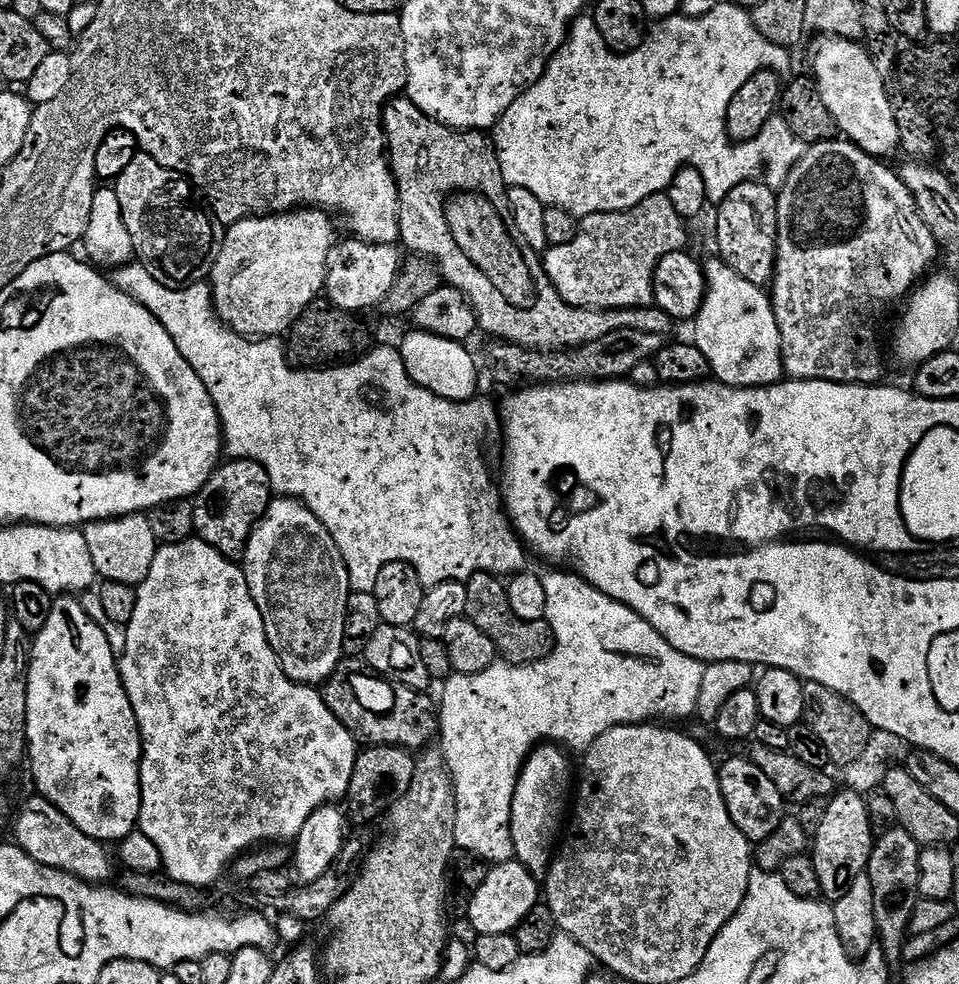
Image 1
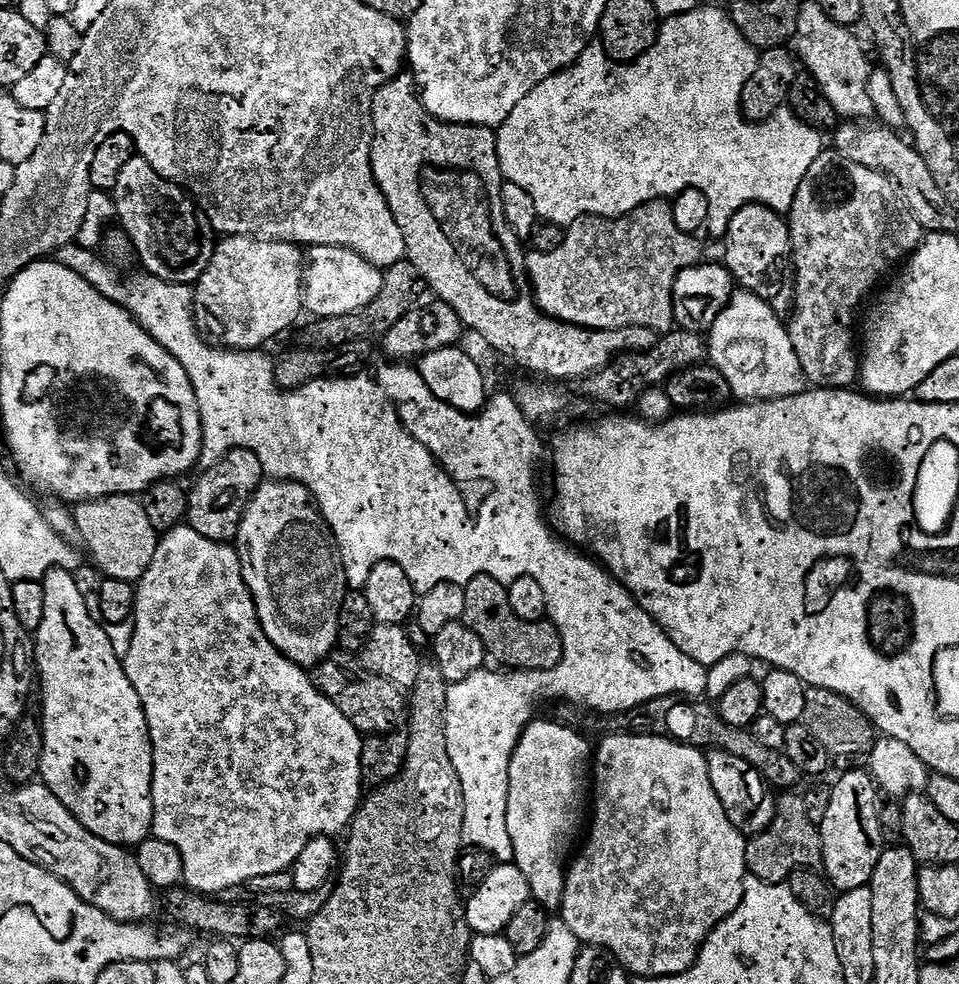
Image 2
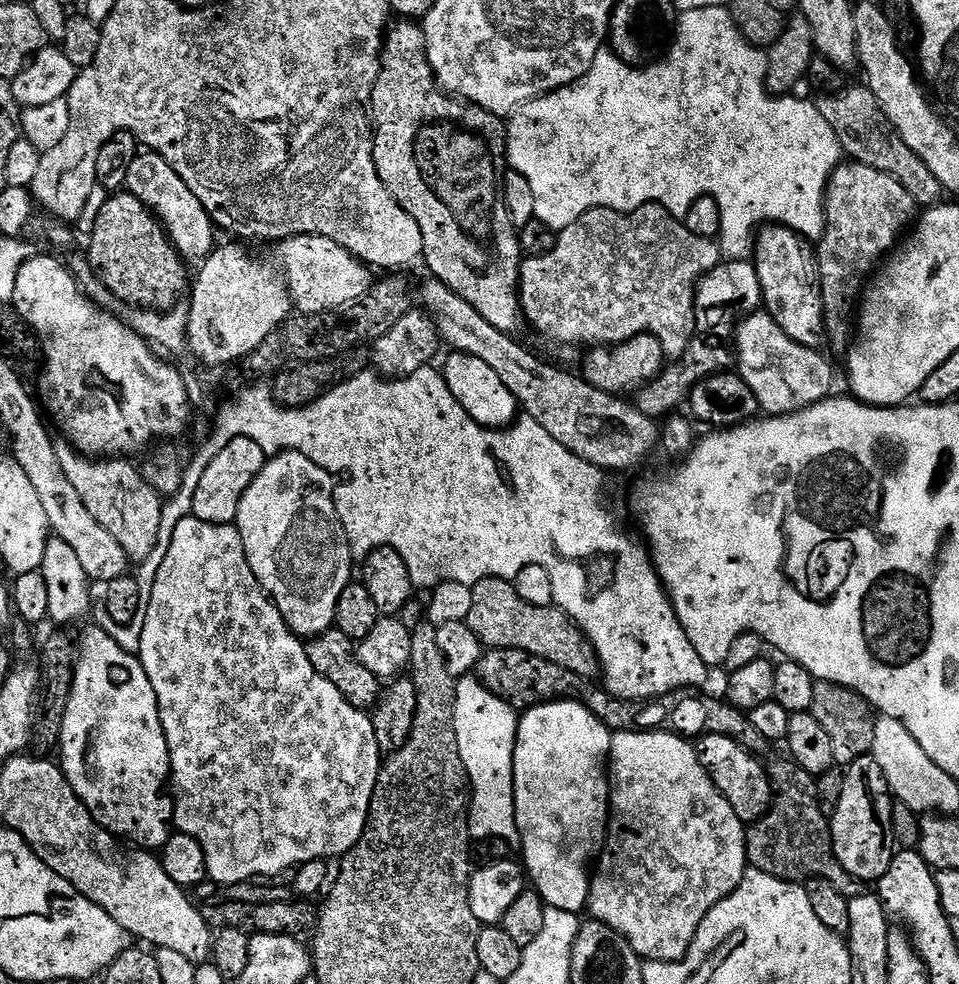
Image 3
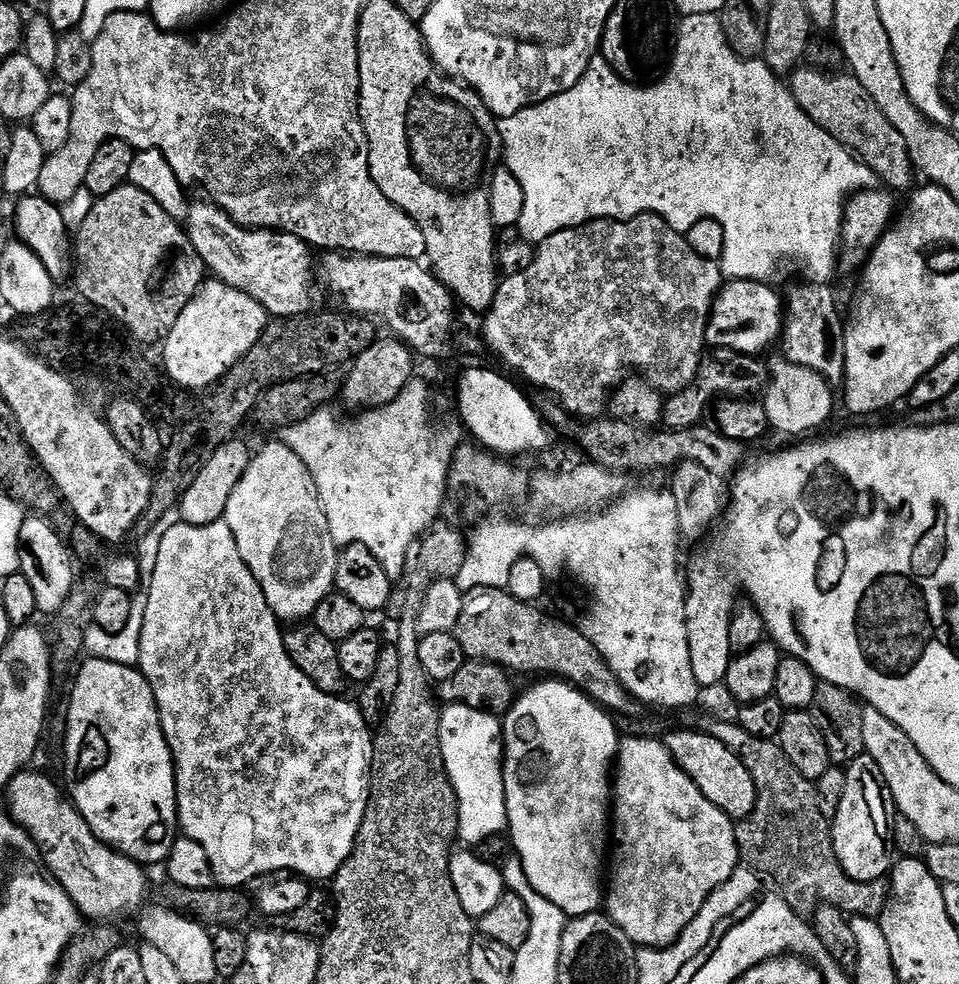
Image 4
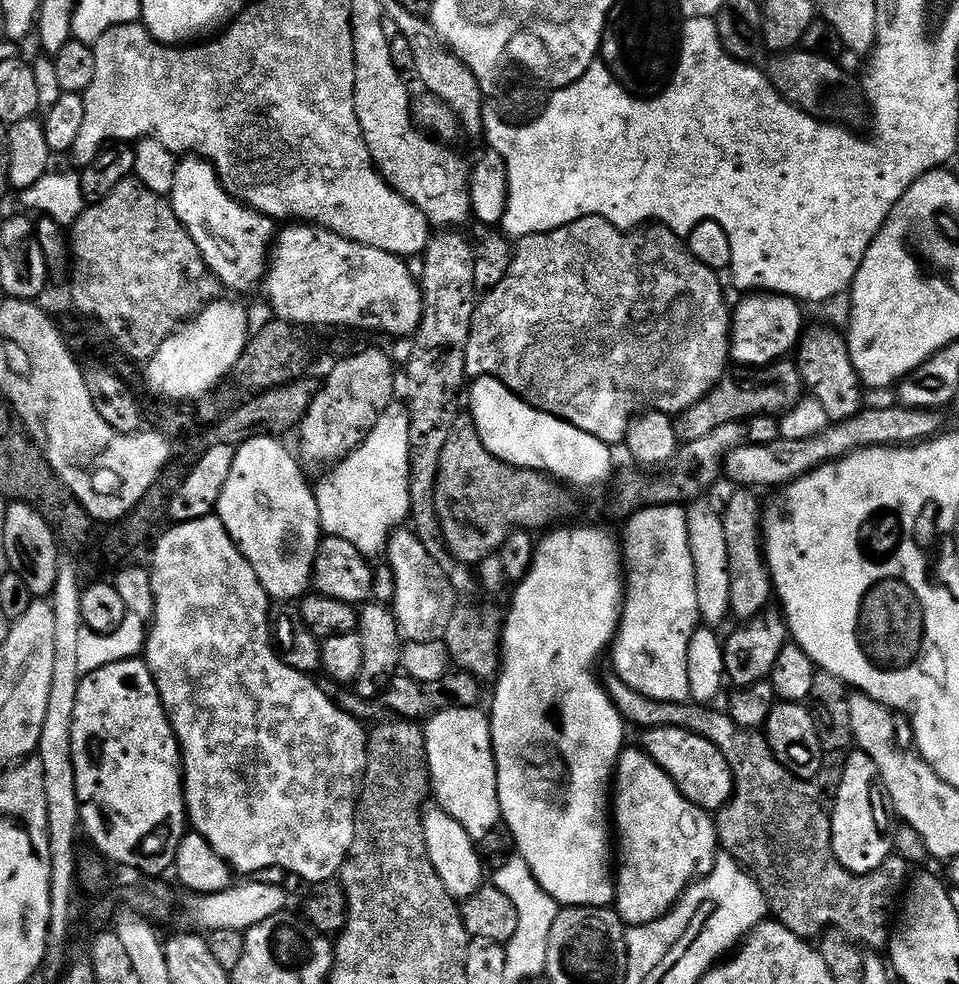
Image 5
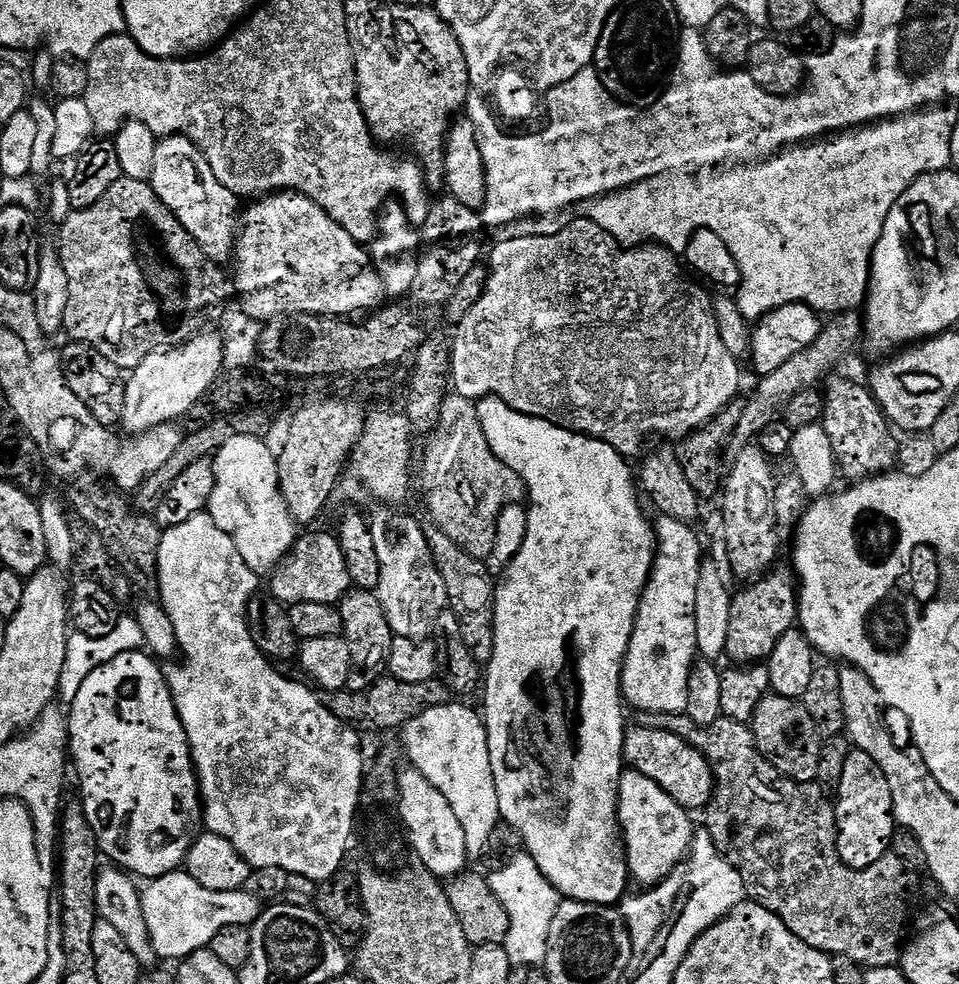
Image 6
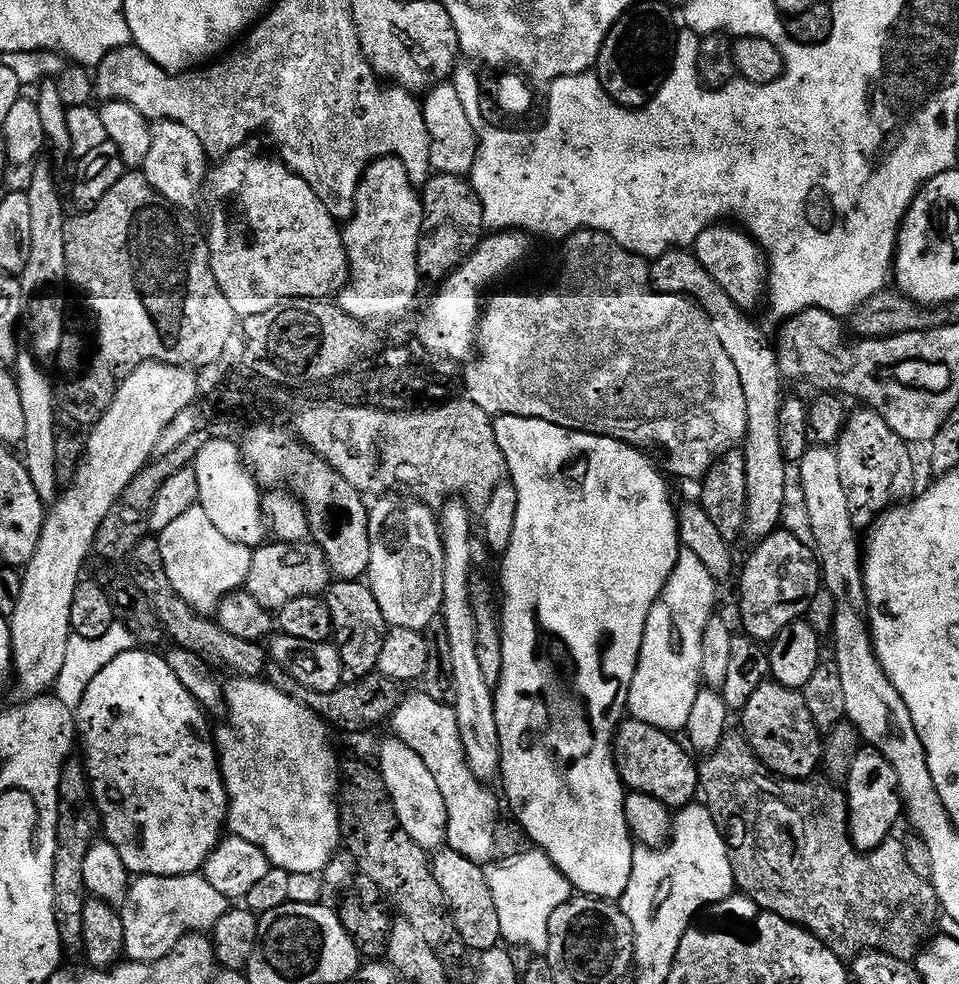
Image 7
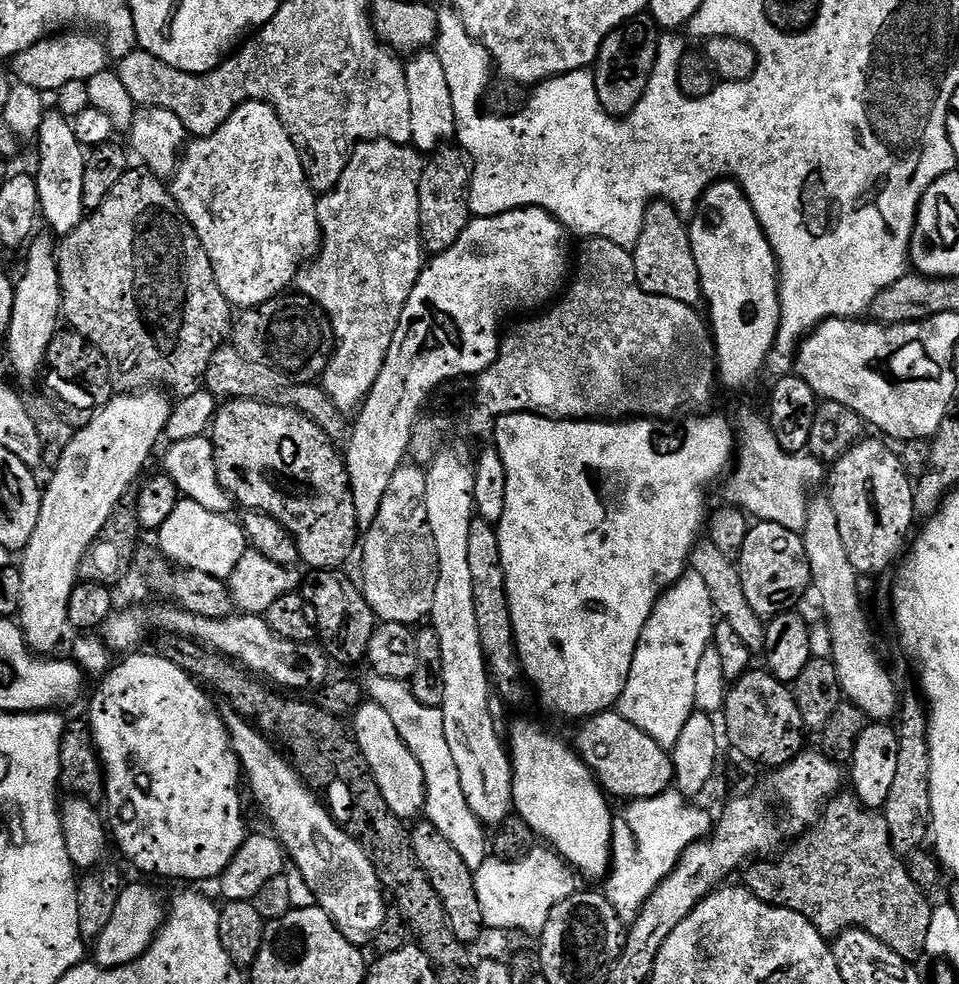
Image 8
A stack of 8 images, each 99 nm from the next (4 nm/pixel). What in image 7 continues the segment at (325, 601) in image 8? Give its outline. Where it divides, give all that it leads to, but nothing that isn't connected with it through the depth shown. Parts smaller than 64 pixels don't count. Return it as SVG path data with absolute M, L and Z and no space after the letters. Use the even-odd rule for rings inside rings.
M337 579L329 583L326 599L330 606L330 618L334 618L332 631L342 666L349 677L373 675L378 669L378 654L382 654L382 642L386 635L384 615L374 598L372 589L360 580Z

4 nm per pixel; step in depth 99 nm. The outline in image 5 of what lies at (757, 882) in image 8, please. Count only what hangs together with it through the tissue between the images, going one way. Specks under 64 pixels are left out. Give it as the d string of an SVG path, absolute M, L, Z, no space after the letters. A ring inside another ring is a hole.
M609 674L608 677L605 675L602 683L608 697L612 699L612 705L629 725L636 725L640 730L668 728L667 730L693 732L714 742L714 746L722 750L726 762L730 762L736 788L732 792L732 799L715 817L719 847L760 883L760 889L768 898L771 915L782 926L786 926L786 930L805 938L819 938L825 932L835 930L865 949L870 948L868 950L880 950L887 945L894 913L910 880L910 865L907 861L893 854L873 872L861 876L847 872L832 849L832 817L829 809L820 805L822 796L817 785L799 780L794 774L790 774L790 770L781 766L774 758L767 739L759 731L738 726L738 722L734 722L727 711L715 712L715 707L712 706L695 702L679 704L648 700L646 694L638 694L638 690L626 686L626 682L622 682L622 678L615 674Z

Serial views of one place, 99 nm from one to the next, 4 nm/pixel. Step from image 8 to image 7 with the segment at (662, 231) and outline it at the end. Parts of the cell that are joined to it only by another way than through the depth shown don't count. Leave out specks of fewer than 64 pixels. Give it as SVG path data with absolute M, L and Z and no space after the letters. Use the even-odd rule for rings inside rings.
M673 250L655 257L650 264L650 279L658 292L669 292L675 296L686 296L695 300L714 326L718 342L726 349L734 370L738 370L738 382L742 382L742 394L746 394L746 418L748 435L742 445L744 469L746 470L746 522L744 536L752 542L764 540L771 532L781 527L784 503L788 500L789 461L782 454L782 442L778 442L778 414L785 377L780 375L780 357L777 349L768 341L765 329L751 320L745 309L739 308L718 286L707 264L699 260L691 251Z

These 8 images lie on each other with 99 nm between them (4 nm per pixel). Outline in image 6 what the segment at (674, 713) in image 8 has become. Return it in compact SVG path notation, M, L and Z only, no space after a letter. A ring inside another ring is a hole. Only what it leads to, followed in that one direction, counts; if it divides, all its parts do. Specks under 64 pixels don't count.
M661 515L660 521L655 521L654 535L657 542L656 561L652 563L652 575L648 578L648 587L644 589L644 595L640 598L640 610L636 617L636 625L632 631L632 642L628 647L628 653L624 659L624 672L620 675L620 682L622 685L623 699L628 699L634 707L640 708L641 713L645 712L661 712L662 714L674 714L679 712L681 714L687 713L688 710L688 683L690 682L690 674L692 673L692 666L698 659L696 651L696 623L694 622L694 600L696 598L696 591L698 590L698 578L700 577L700 565L702 557L700 557L700 542L696 538L696 532L691 523L687 520L679 520L670 516Z

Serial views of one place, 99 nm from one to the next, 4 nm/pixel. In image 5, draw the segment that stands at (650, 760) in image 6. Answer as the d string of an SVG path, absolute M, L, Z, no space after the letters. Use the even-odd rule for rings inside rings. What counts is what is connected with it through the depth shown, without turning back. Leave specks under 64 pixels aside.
M676 730L671 733L671 736L672 741L668 744L668 752L655 753L656 763L671 775L672 781L680 787L680 793L687 800L694 802L709 814L719 813L720 809L732 799L732 792L736 788L730 762L726 762L722 750L718 750L714 742L698 734Z

